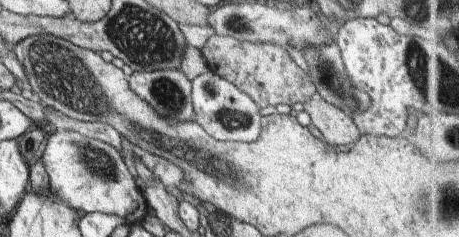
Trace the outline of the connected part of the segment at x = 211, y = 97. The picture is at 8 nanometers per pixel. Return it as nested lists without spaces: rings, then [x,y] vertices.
[[[213,70],[198,75],[191,83],[194,122],[198,122],[208,135],[221,142],[244,143],[260,137],[261,128],[264,127],[260,108],[244,91]]]

